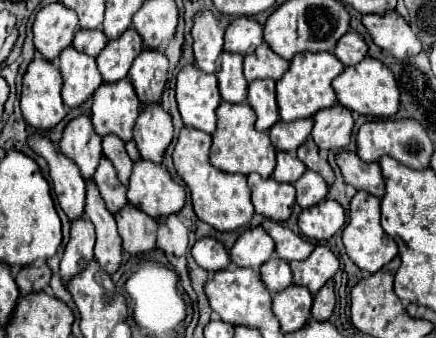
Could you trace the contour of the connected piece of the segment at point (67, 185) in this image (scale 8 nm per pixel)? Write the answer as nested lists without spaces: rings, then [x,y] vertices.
[[[35,131],[27,137],[27,145],[41,155],[49,169],[53,179],[53,189],[57,195],[57,201],[61,209],[67,213],[69,219],[77,219],[83,215],[85,209],[85,181],[77,169],[77,163],[69,159],[65,153],[61,153],[59,145],[53,143],[47,135]]]

